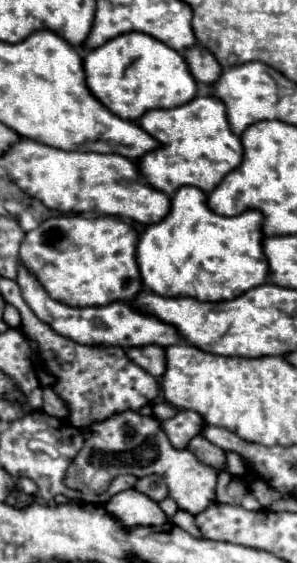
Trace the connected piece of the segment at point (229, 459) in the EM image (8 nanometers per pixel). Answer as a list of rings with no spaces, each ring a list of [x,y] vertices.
[[[228,452],[226,456],[226,466],[224,466],[226,472],[230,472],[232,476],[244,476],[246,474],[246,466],[244,466],[244,460],[240,458],[240,454],[234,454],[234,452]]]

